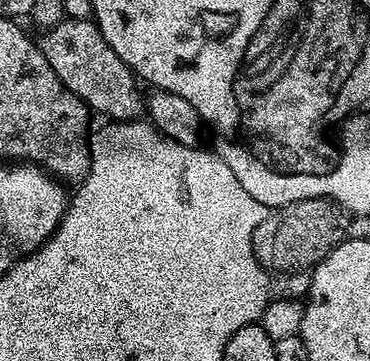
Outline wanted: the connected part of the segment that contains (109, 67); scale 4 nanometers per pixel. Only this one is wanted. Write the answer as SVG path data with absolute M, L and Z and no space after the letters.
M67 17L51 29L42 30L41 36L43 38L38 38L37 44L45 55L45 59L49 59L49 67L53 67L57 79L61 79L63 86L83 100L92 114L100 113L103 117L111 117L107 119L112 122L137 121L144 116L145 93L139 90L140 82L131 72L131 68L123 62L121 55L117 55L117 51L113 51L113 47L105 43L105 35L101 35L94 20L86 21Z

